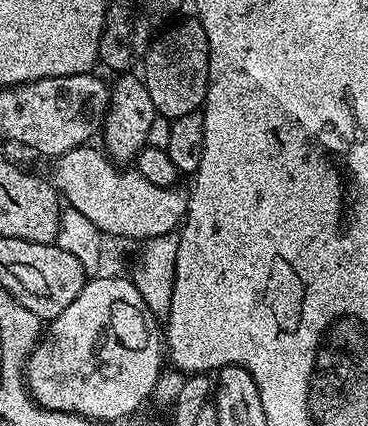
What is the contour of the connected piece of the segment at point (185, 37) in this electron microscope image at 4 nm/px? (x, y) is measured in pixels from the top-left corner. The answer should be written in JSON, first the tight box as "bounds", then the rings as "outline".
{"bounds":[140,18,210,121],"outline":[[[190,18],[190,20],[180,21],[179,24],[173,24],[171,23],[165,31],[155,36],[150,43],[150,49],[147,50],[140,64],[140,69],[142,68],[143,72],[141,75],[144,77],[144,83],[148,90],[148,98],[152,98],[155,113],[159,116],[167,116],[170,121],[180,118],[184,114],[199,111],[205,105],[208,86],[210,85],[210,47],[204,26],[197,18]]]}

